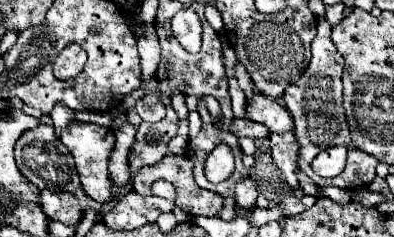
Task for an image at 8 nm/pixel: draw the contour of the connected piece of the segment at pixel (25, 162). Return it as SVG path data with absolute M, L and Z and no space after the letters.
M38 125L30 131L26 131L18 143L16 143L16 165L18 169L22 171L22 175L38 185L40 189L52 189L52 191L68 191L72 193L74 197L78 197L80 201L80 207L84 213L87 209L94 209L96 213L102 213L102 205L96 203L94 199L88 199L82 191L82 185L80 185L80 177L76 173L76 165L74 165L74 157L68 153L68 149L62 145L62 141L54 135L54 129L52 125Z

